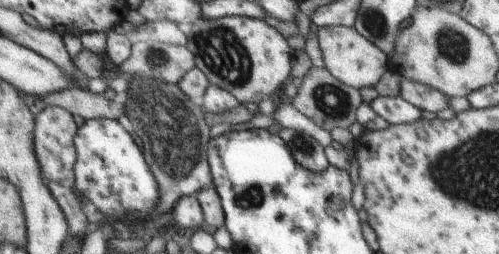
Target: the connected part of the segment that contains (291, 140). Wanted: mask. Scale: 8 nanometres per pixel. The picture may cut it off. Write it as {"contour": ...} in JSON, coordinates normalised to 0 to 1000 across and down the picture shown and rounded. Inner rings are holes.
{"contour":[[[563,508],[557,531],[581,591],[589,630],[613,669],[629,685],[645,685],[659,661],[661,638],[645,579],[633,551],[627,551],[613,520],[597,520],[587,508]]]}

